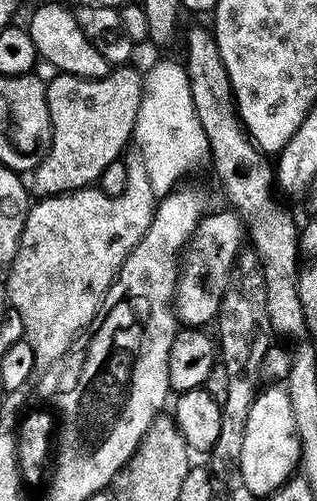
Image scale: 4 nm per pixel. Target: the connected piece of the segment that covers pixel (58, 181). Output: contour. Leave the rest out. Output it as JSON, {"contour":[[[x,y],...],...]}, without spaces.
{"contour":[[[123,65],[121,68],[111,69],[107,78],[77,78],[71,74],[58,74],[49,79],[48,112],[52,116],[52,148],[48,156],[33,171],[32,190],[39,199],[60,197],[64,194],[85,190],[91,184],[97,183],[113,162],[123,157],[126,145],[132,142],[134,129],[140,116],[140,104],[144,96],[146,79],[143,71],[133,70],[133,65]]]}

